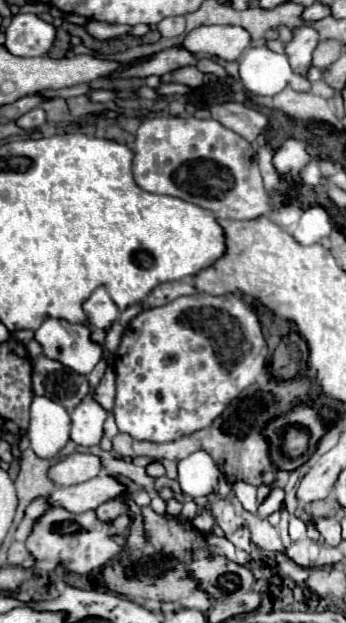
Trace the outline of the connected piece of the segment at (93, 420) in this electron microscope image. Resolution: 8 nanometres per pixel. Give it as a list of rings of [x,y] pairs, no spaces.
[[[88,395],[84,397],[84,401],[72,411],[70,419],[74,421],[72,429],[70,429],[70,439],[74,439],[74,443],[90,447],[90,445],[98,445],[100,439],[104,437],[104,421],[106,421],[106,411]]]

